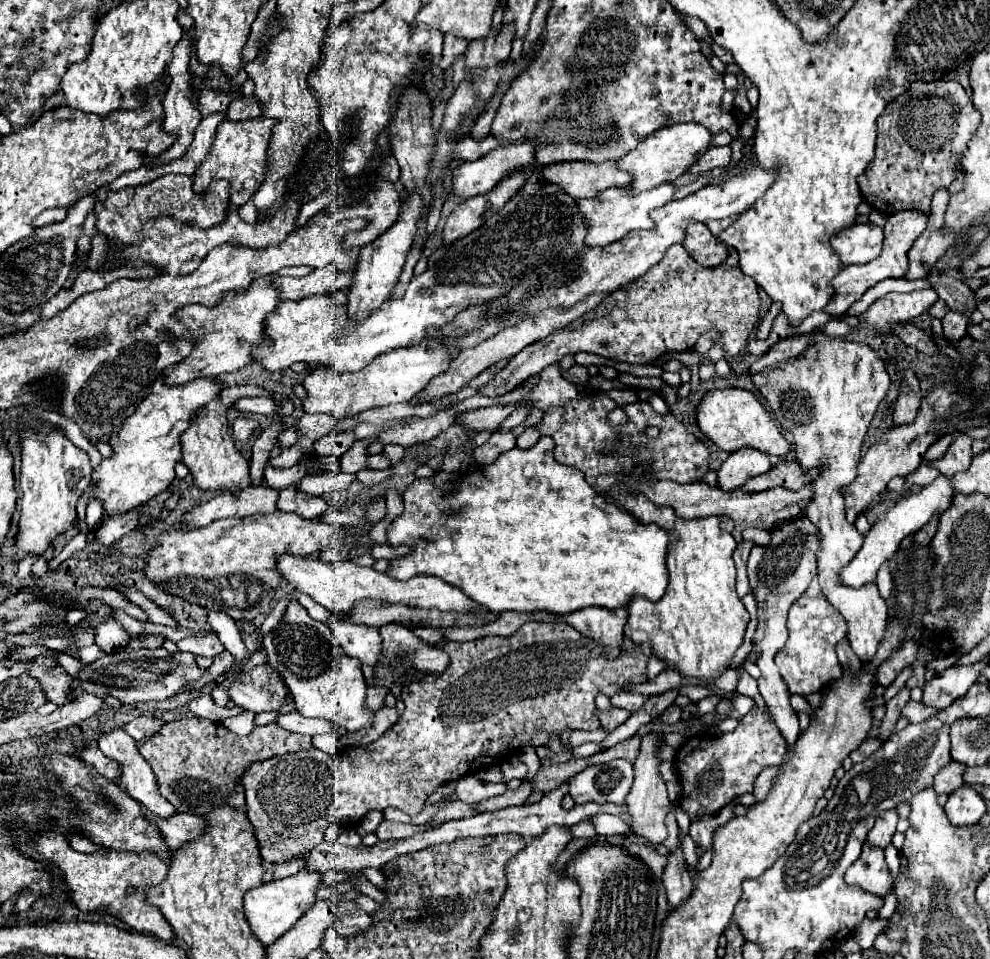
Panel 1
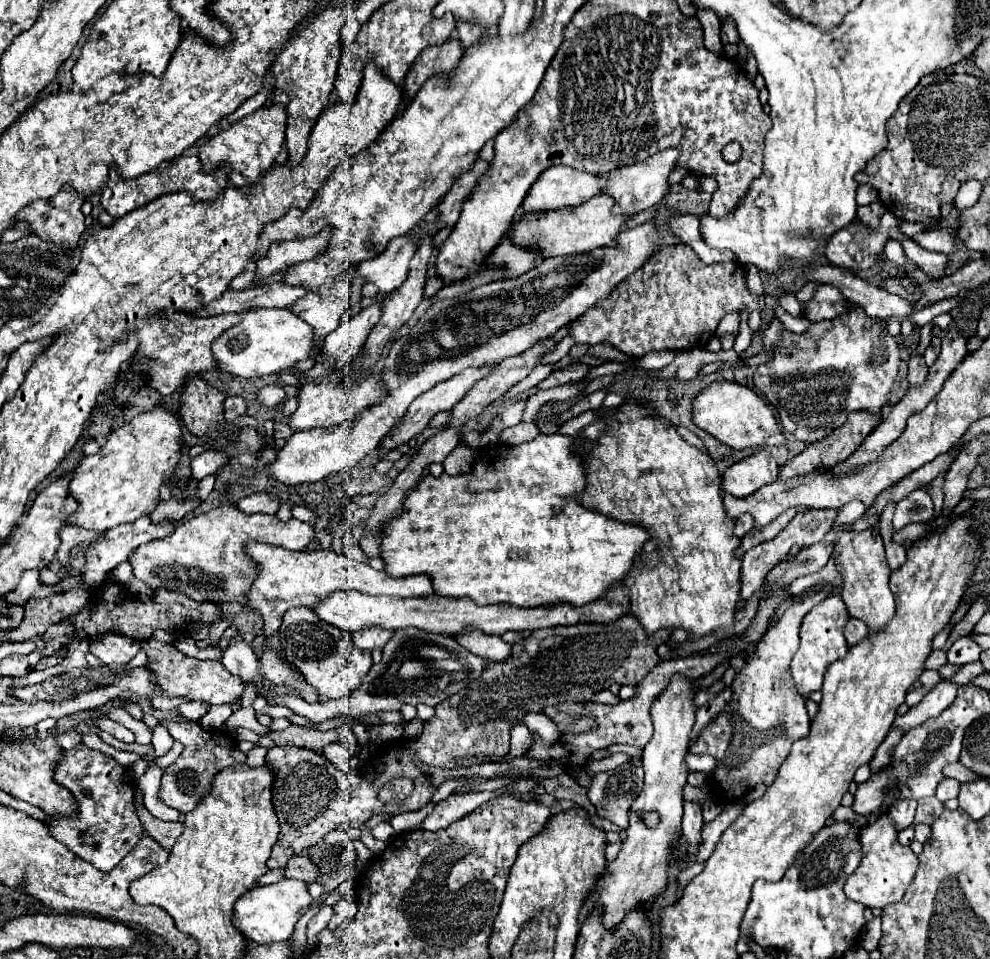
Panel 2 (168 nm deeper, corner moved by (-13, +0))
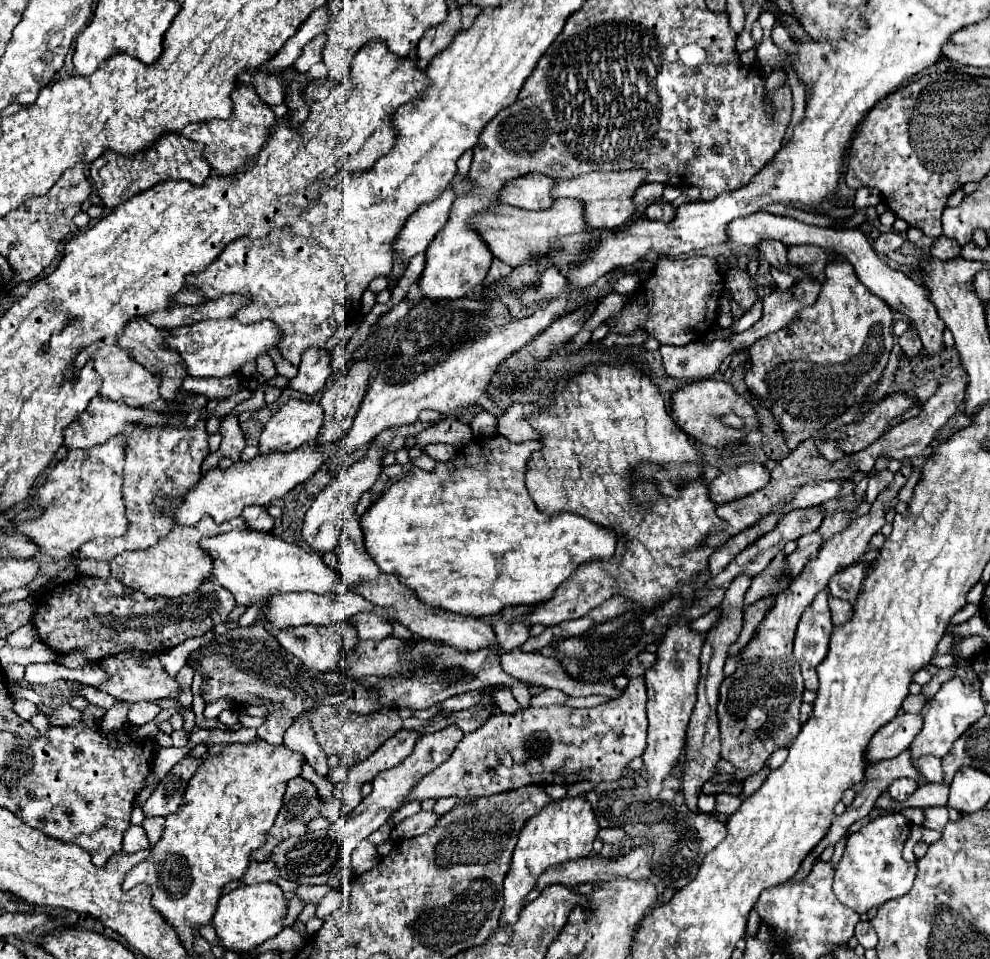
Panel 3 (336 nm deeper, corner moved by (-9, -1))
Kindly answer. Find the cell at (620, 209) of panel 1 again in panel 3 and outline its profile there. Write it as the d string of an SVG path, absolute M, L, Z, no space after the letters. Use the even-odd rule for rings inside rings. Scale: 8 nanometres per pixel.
M554 200L554 204L546 210L522 210L508 204L496 204L488 210L478 212L470 220L470 228L480 234L480 238L486 242L494 258L518 266L522 262L528 262L534 254L544 254L550 246L550 242L560 240L570 234L584 232L584 220L582 220L582 202L578 200Z

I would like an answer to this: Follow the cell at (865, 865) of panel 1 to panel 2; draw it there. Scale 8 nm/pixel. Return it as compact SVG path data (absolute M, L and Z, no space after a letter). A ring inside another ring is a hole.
M882 815L874 821L870 821L862 831L860 831L860 843L862 843L862 861L858 865L858 869L846 879L846 885L844 885L844 893L846 897L858 901L858 903L864 903L866 907L880 907L884 909L886 905L892 905L892 903L898 903L914 873L916 873L916 867L918 867L918 857L912 853L910 847L902 847L896 839L898 831L894 829L894 823L890 821L888 815Z

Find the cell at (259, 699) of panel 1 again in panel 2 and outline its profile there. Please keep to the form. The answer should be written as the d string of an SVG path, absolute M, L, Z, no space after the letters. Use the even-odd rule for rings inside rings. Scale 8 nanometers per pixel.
M144 641L142 649L148 653L148 667L154 671L158 685L162 687L162 695L166 697L184 697L188 701L208 701L216 703L238 703L246 689L242 677L228 673L228 669L220 661L200 661L180 653L172 643L162 641Z

